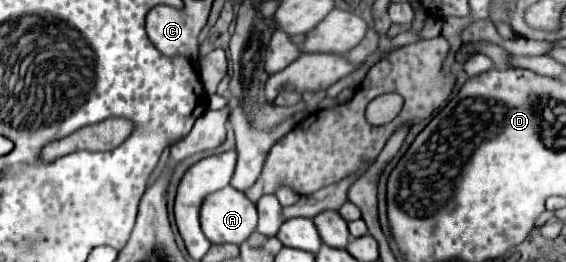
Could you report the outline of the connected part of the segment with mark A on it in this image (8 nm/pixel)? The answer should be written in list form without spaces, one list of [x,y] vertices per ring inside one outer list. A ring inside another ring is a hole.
[[[224,187],[204,199],[200,223],[210,243],[242,245],[256,231],[258,211],[242,191]]]

